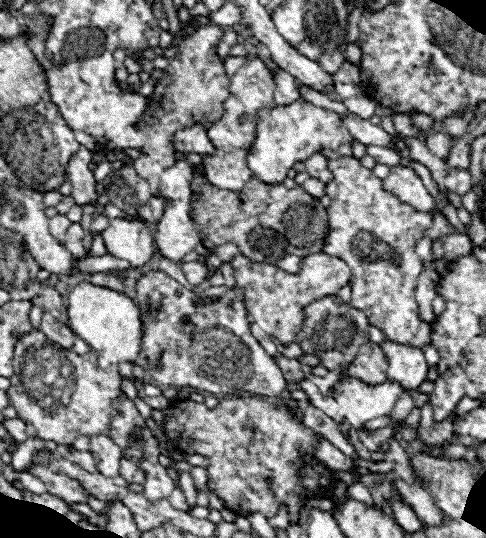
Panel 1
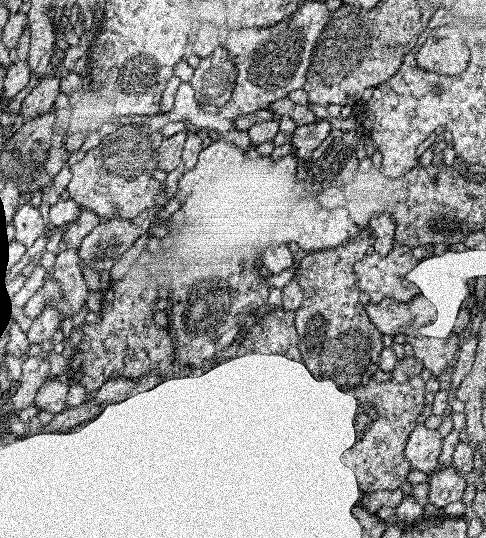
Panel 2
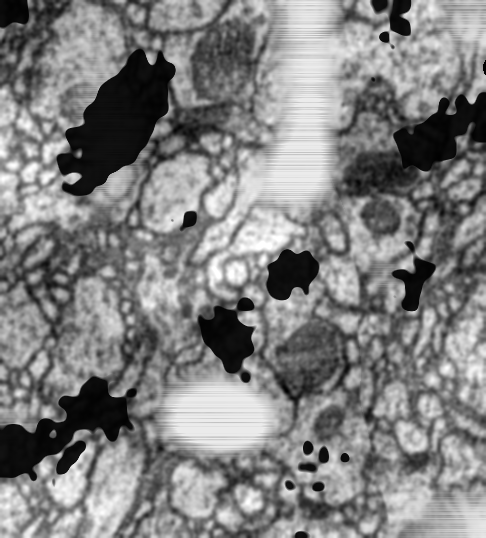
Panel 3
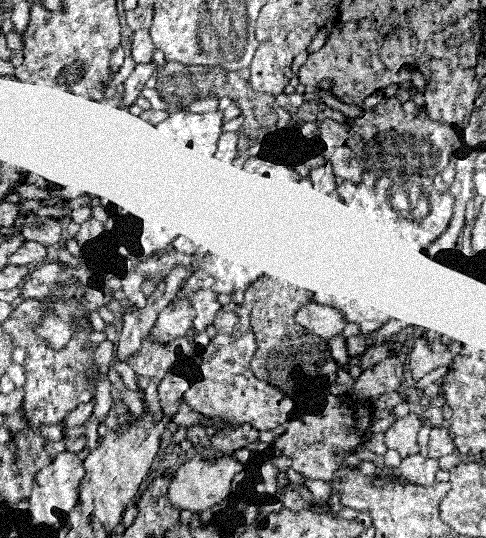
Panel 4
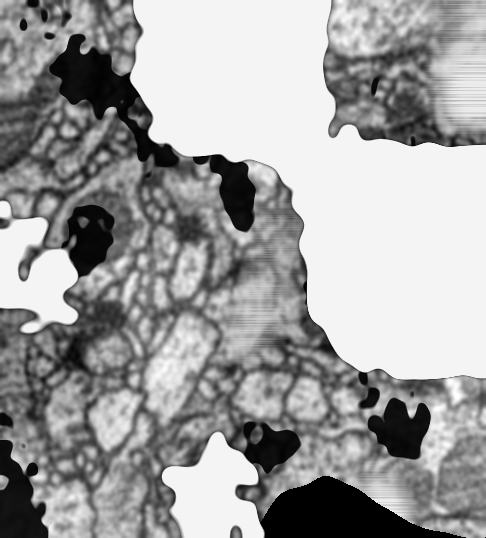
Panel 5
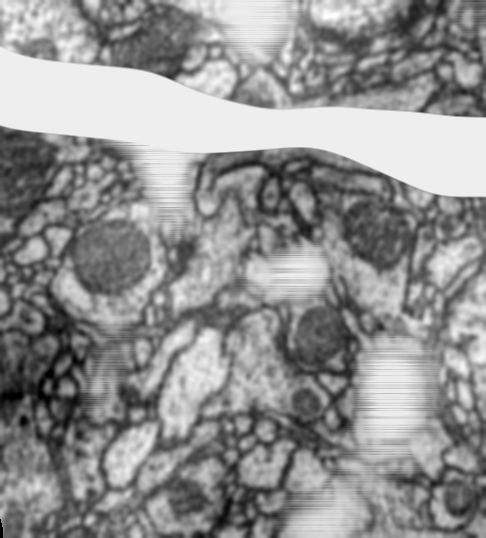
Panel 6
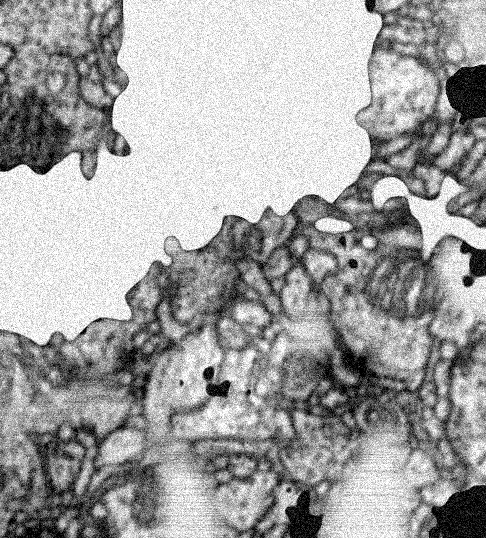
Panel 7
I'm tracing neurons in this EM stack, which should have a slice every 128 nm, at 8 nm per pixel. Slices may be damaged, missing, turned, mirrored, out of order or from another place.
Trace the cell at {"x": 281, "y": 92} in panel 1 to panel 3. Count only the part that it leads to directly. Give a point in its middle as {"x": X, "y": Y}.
{"x": 396, "y": 289}

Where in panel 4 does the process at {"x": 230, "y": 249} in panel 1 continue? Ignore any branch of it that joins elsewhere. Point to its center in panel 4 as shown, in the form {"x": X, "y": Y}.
{"x": 225, "y": 321}

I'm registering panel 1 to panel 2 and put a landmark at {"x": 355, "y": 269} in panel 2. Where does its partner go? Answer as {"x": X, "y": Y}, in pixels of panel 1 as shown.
{"x": 220, "y": 183}

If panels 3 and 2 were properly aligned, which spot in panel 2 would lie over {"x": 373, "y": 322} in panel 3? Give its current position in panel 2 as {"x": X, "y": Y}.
{"x": 417, "y": 372}

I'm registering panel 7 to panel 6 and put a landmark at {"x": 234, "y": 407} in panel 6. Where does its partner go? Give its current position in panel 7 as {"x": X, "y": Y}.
{"x": 208, "y": 432}

